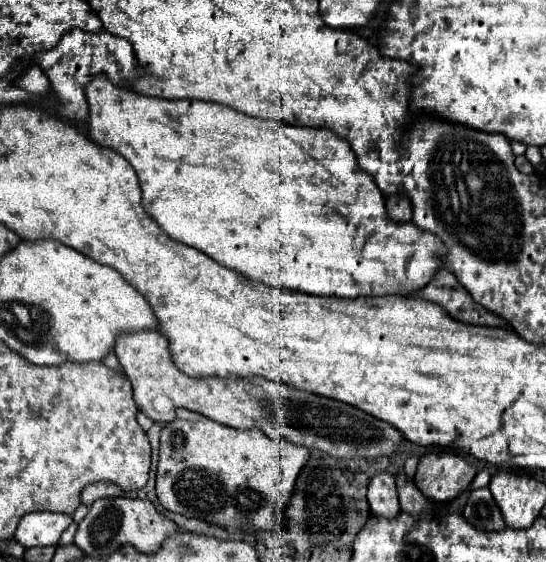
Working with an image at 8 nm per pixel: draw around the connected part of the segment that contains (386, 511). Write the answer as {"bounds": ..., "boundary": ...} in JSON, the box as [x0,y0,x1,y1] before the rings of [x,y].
{"bounds":[368,473,400,519],"boundary":[[[390,473],[376,475],[368,485],[368,503],[374,515],[394,519],[400,513],[396,481]]]}

